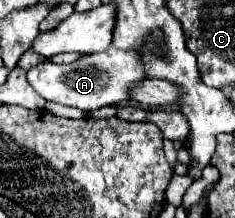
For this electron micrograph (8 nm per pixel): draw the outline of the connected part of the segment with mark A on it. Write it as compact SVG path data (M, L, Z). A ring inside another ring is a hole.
M115 46L99 54L87 54L73 64L53 64L41 62L27 72L27 80L45 100L59 102L63 106L73 106L85 112L99 110L103 106L119 106L129 100L129 90L145 80L143 56L139 52L125 52Z

